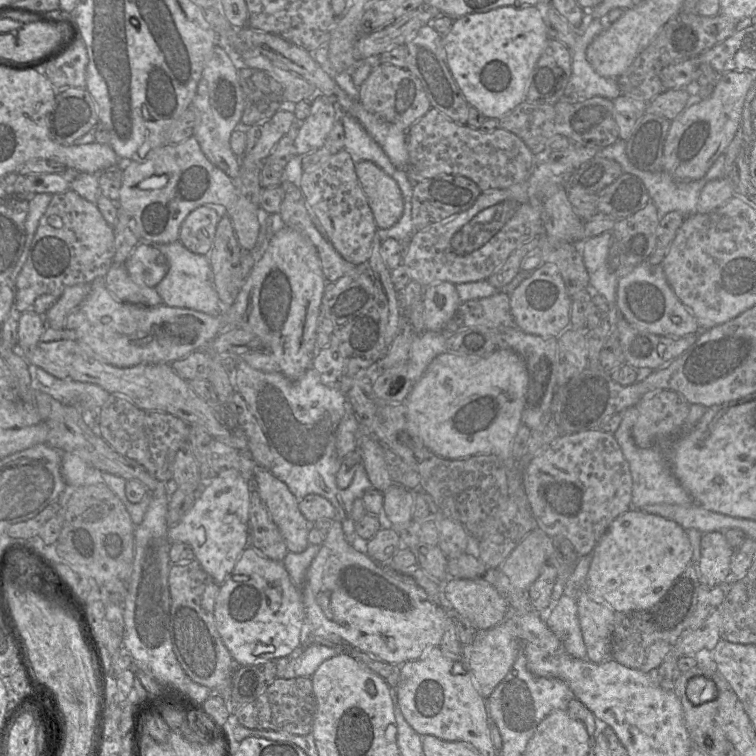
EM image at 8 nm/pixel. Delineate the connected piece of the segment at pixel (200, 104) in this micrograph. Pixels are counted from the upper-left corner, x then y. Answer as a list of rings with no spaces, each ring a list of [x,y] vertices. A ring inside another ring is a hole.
[[[215,45],[207,56],[196,94],[190,106],[196,115],[193,136],[208,160],[224,171],[231,179],[239,176],[241,163],[230,146],[232,132],[241,121],[245,108],[245,97],[237,78],[237,69],[227,52]]]

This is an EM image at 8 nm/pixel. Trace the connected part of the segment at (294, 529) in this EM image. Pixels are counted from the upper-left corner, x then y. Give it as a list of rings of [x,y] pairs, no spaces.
[[[257,469],[253,479],[256,489],[272,520],[279,528],[287,549],[302,553],[310,545],[310,523],[299,509],[299,501],[288,486],[267,469]]]

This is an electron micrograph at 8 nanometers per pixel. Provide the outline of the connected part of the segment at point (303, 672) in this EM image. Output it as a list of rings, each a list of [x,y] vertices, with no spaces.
[[[316,643],[300,646],[289,657],[286,657],[287,664],[284,669],[284,679],[312,677],[321,663],[347,651],[349,647],[348,645],[331,647]]]

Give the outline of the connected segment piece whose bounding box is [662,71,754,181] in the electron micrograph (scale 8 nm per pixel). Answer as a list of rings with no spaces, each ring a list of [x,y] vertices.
[[[730,71],[719,75],[712,94],[692,102],[670,124],[664,142],[662,170],[675,180],[702,178],[732,142],[740,129],[746,94],[754,84],[753,72]]]

